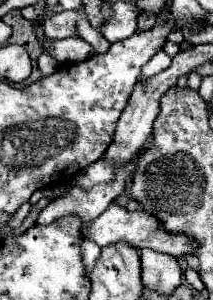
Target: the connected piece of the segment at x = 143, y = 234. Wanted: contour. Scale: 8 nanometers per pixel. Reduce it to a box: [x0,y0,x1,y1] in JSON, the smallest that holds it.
[81,202,191,256]

